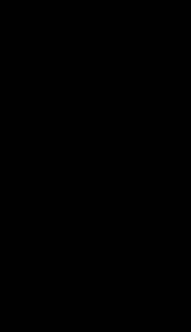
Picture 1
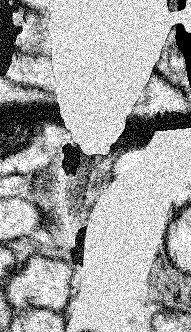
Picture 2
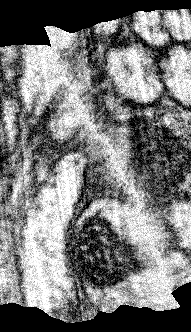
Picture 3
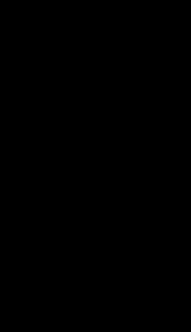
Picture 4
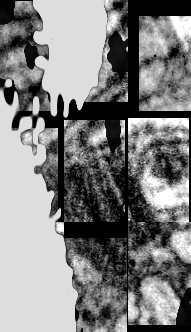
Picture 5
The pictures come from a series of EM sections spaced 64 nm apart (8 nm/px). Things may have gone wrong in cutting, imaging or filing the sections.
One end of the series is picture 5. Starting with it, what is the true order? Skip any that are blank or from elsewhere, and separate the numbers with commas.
5, 3, 2

